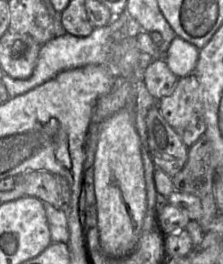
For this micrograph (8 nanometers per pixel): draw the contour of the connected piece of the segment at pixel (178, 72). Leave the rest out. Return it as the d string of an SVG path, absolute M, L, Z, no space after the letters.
M175 37L165 53L165 61L170 70L178 77L183 78L195 72L199 51L194 44Z

